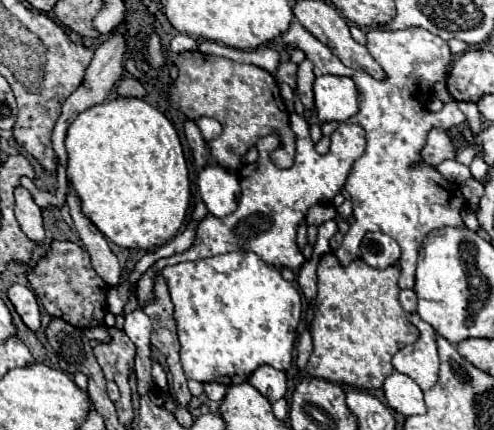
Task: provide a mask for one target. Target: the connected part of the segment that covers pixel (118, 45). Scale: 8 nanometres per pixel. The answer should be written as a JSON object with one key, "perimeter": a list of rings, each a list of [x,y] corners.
{"perimeter":[[[125,23],[115,29],[113,37],[109,37],[105,43],[101,43],[101,45],[95,49],[95,55],[93,55],[93,59],[91,59],[91,65],[87,67],[87,75],[85,75],[85,79],[83,79],[83,85],[81,85],[75,93],[71,93],[71,95],[67,97],[67,101],[63,103],[63,107],[61,107],[61,115],[59,115],[57,125],[55,125],[55,129],[53,129],[51,141],[53,141],[53,151],[57,153],[57,157],[61,159],[63,165],[67,163],[67,151],[65,151],[67,125],[69,125],[81,111],[85,111],[85,109],[89,109],[89,107],[93,107],[93,105],[97,105],[97,103],[103,103],[103,101],[107,99],[111,87],[115,85],[115,81],[121,79],[121,73],[123,73],[123,55],[125,55],[123,29],[125,29]]]}

